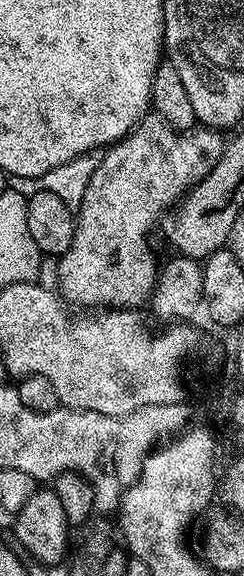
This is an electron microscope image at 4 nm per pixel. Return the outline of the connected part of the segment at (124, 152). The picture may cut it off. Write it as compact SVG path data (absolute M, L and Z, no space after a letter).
M152 113L147 117L140 120L136 124L134 130L131 132L130 137L125 137L120 140L119 143L107 148L103 152L102 158L99 160L97 168L94 169L93 176L90 177L89 185L86 187L85 196L82 197L78 210L75 212L74 218L76 220L76 232L74 233L74 241L70 245L68 252L62 256L59 256L58 262L60 263L56 267L56 283L55 286L59 291L59 294L63 296L69 304L75 305L75 303L81 303L81 308L84 309L136 309L139 308L139 303L149 298L152 291L155 289L156 278L158 272L158 260L156 261L156 255L152 252L148 243L148 234L152 231L152 226L156 223L156 218L169 209L175 208L176 204L180 202L182 196L191 191L197 183L200 183L210 173L210 169L214 169L214 165L222 157L224 148L226 146L226 139L219 130L216 129L196 129L191 133L185 133L183 131L176 131L165 123L159 115Z

